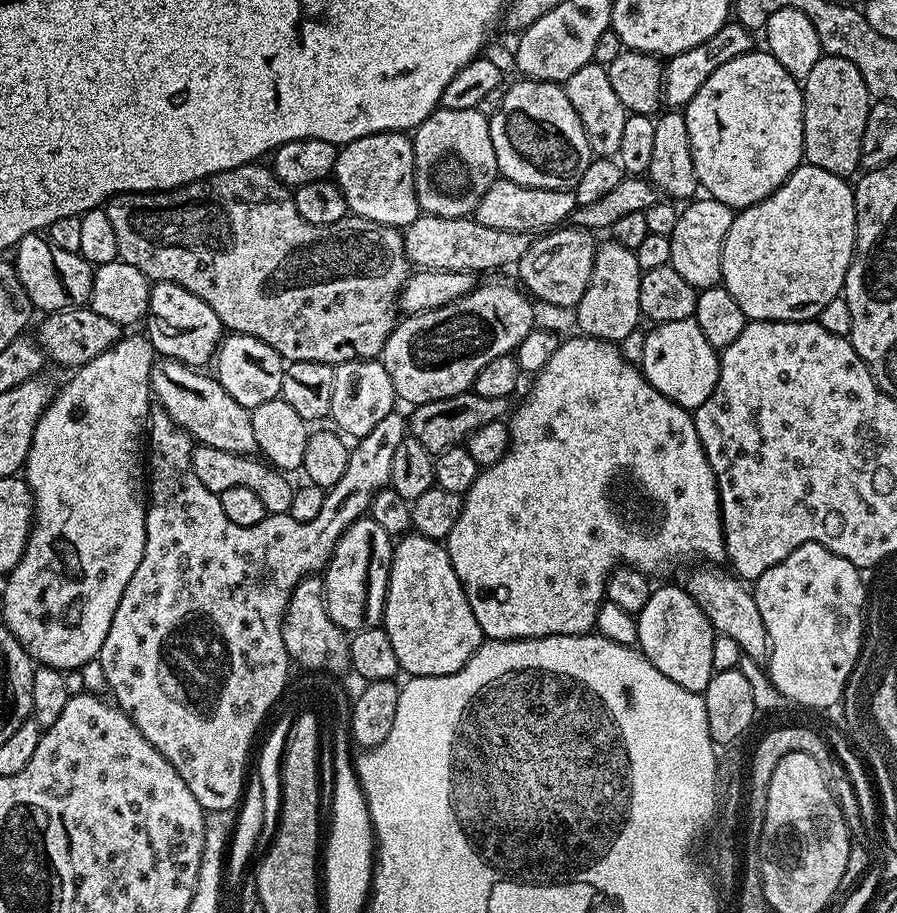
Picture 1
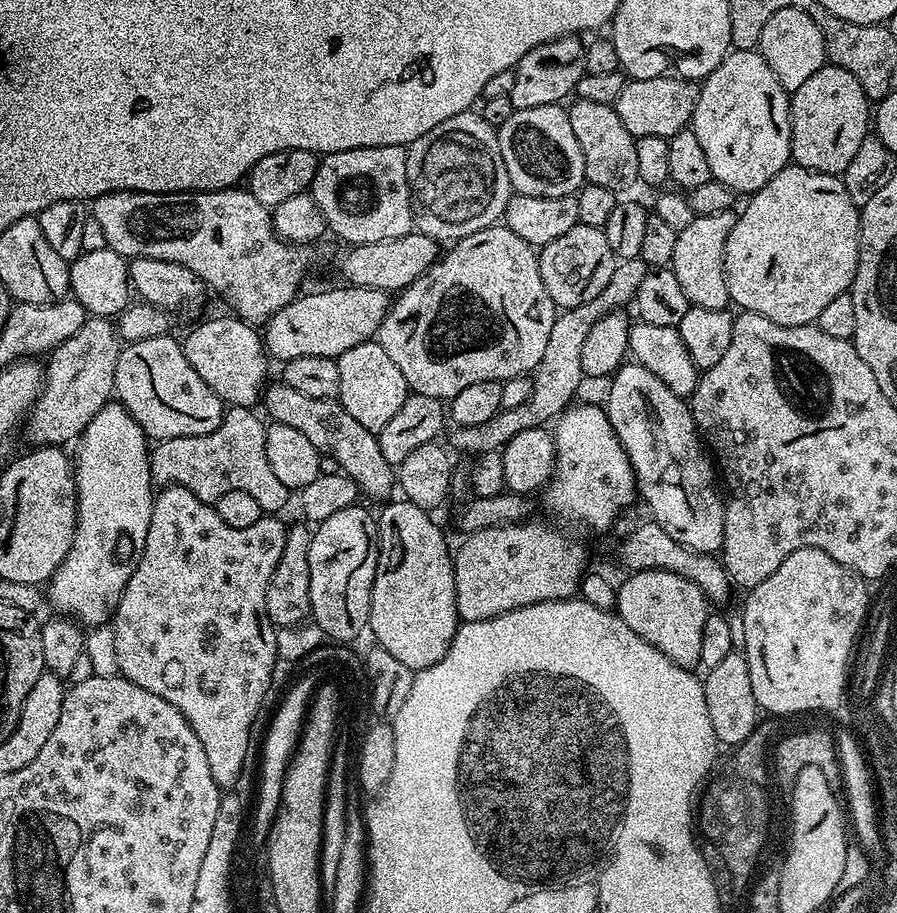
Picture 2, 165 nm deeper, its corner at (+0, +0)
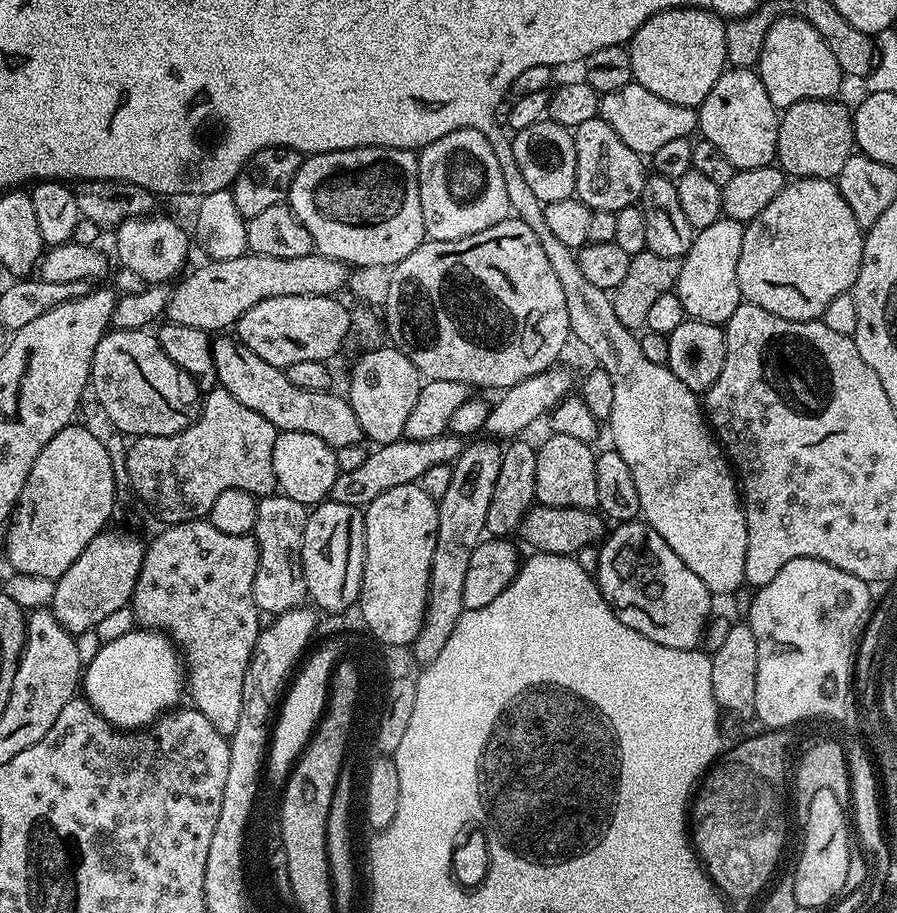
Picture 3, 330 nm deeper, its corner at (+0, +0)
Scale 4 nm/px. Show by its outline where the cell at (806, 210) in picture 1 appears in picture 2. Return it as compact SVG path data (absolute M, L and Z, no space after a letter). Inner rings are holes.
M793 163L778 170L766 186L751 193L747 200L748 205L739 209L730 238L726 238L724 273L729 301L737 304L737 309L778 322L778 326L815 324L823 308L838 298L838 294L849 291L856 277L860 257L860 208L850 198L839 175L799 168Z

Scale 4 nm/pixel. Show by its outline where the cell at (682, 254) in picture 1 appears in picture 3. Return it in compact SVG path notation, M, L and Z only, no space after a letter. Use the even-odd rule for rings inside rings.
M721 218L693 235L690 250L681 259L681 273L674 289L687 319L724 326L734 310L738 310L742 303L738 286L738 254L742 254L744 226L743 220Z

